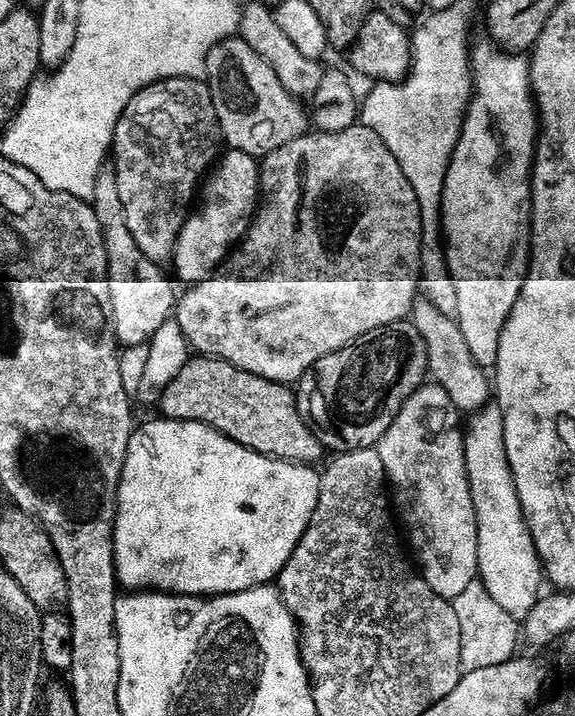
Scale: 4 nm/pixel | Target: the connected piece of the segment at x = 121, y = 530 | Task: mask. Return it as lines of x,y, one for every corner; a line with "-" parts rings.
155,419
146,421
141,428
140,425
133,427
132,437
126,446
126,458
116,491
116,520
112,524
112,549
119,587
124,590
175,592
177,596
221,596
227,592
250,590
259,584
275,581
280,575
282,566
286,566
294,546
298,546
314,514
314,506
318,506
320,472
315,467
306,464
298,464
290,460
276,460
273,456
258,454
234,442
229,436
223,436
209,424
193,420

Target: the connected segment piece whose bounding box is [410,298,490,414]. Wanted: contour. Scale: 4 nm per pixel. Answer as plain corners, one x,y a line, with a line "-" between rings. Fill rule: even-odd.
418,298
412,303
410,323
422,334
422,342
426,342
428,355
428,371
435,383
441,384
450,394
456,411
461,414
473,414
484,407
490,400
490,376
470,354
470,346
466,338
462,338
462,330
453,317
442,314
426,298

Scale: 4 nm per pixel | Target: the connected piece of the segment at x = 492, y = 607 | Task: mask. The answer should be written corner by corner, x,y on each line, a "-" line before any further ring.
475,580
452,601
459,622
460,668
463,673
483,666
498,665
515,655
516,638
520,632
515,617
506,613
492,598
484,585

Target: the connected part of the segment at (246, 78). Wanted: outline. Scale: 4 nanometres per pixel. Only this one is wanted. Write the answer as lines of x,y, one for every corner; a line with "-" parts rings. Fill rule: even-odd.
239,35
220,40
206,54
206,83
210,98
214,102
214,114
218,118
220,135
228,148
237,148
246,154
263,158
267,152
273,152
278,146
290,142
295,136
303,136
310,128
310,116
299,99
287,92
274,70

